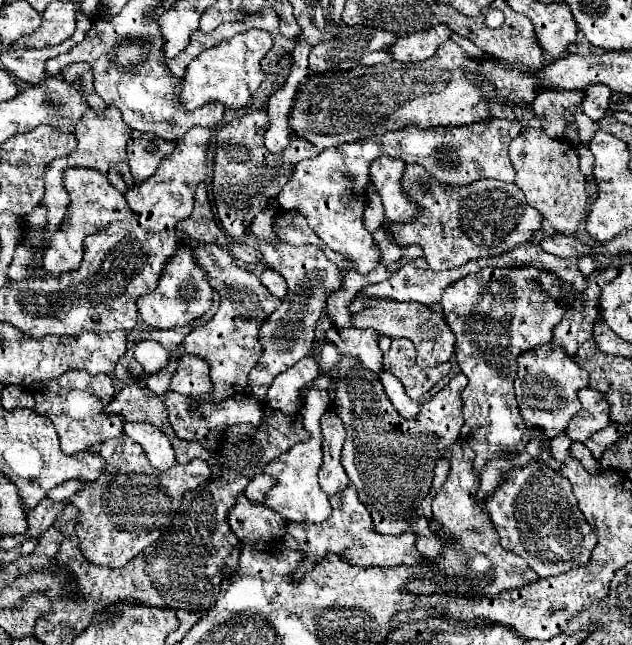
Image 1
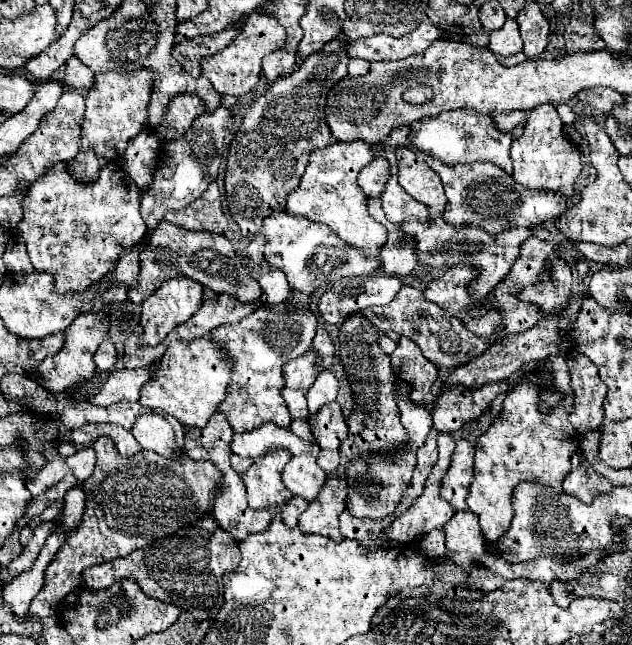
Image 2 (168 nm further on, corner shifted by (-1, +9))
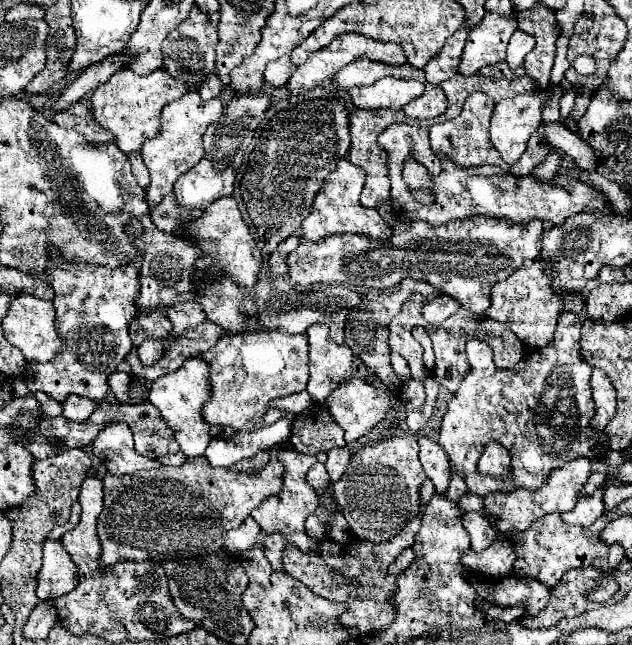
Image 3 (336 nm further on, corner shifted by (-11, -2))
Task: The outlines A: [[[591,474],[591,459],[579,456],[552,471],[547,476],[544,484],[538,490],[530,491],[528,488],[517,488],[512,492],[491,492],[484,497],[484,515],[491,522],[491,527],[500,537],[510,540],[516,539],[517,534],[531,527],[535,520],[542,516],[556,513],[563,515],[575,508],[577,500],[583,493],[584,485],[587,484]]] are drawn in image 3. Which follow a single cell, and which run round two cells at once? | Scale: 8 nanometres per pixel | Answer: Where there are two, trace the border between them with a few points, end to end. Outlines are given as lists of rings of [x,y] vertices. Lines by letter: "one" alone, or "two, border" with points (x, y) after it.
A: one

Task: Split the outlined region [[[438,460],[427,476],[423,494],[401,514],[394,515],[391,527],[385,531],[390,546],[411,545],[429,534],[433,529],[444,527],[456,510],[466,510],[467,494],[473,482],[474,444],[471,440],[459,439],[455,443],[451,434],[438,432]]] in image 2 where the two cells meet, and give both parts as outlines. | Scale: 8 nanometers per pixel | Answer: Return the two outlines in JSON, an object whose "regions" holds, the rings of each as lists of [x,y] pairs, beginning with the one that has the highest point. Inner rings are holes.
{"regions":[[[[438,432],[438,460],[433,466],[433,470],[427,476],[423,494],[419,498],[415,499],[415,502],[401,514],[394,515],[391,527],[385,531],[385,535],[390,542],[390,546],[398,545],[411,545],[416,540],[422,540],[422,538],[429,534],[433,529],[441,529],[444,527],[451,517],[455,515],[456,510],[449,501],[441,497],[441,487],[443,478],[447,474],[449,467],[451,466],[452,453],[455,450],[456,443],[453,441],[451,434]]],[[[459,439],[452,453],[451,466],[442,481],[441,497],[449,501],[455,510],[466,510],[467,494],[473,482],[474,444],[471,440]]]]}

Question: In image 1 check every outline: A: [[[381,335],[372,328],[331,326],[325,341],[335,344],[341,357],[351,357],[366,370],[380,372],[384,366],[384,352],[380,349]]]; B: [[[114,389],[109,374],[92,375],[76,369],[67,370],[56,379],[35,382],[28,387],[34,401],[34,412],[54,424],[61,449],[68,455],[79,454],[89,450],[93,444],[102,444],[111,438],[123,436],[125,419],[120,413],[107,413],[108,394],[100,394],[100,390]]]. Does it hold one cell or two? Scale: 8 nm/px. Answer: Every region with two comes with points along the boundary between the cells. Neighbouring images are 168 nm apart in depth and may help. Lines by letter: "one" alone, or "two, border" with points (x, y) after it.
A: one
B: one

